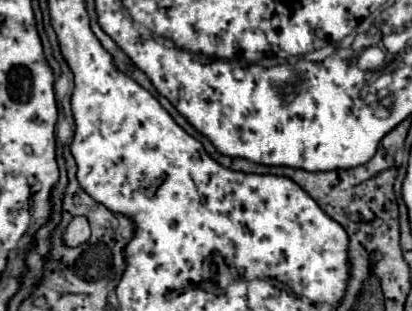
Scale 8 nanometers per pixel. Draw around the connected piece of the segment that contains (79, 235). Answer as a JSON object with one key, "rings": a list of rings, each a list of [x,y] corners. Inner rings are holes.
{"rings":[[[77,216],[67,226],[63,238],[65,238],[65,244],[67,246],[79,246],[79,244],[85,244],[89,240],[89,236],[91,236],[89,220],[85,216]]]}

